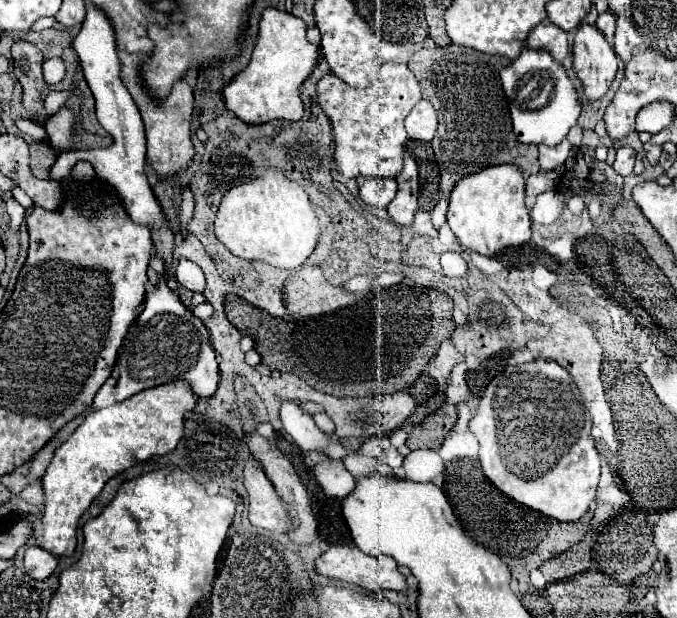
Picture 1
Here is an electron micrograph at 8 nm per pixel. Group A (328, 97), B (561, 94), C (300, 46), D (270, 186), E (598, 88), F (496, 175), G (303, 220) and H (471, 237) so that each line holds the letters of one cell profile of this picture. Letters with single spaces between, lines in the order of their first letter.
A
B
C
D G
E
F H

